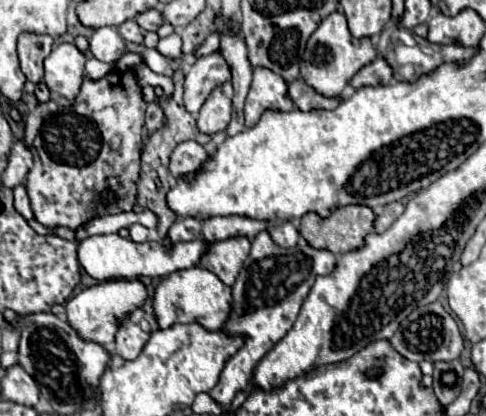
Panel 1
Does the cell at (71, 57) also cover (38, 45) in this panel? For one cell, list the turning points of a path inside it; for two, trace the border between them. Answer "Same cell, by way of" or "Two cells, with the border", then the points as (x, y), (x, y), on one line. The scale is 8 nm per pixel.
Two cells, with the border (43, 81), (44, 61), (49, 57), (49, 54), (52, 52), (52, 49), (54, 48), (54, 45), (56, 43)

